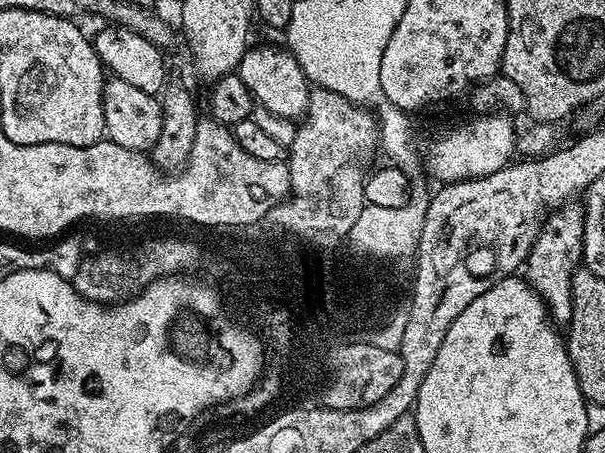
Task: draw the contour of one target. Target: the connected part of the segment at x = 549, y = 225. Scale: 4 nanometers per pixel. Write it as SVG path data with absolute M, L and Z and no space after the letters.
M569 202L547 215L541 231L524 263L524 277L540 296L555 324L568 324L572 320L572 276L581 265L583 252L585 209L576 202Z

